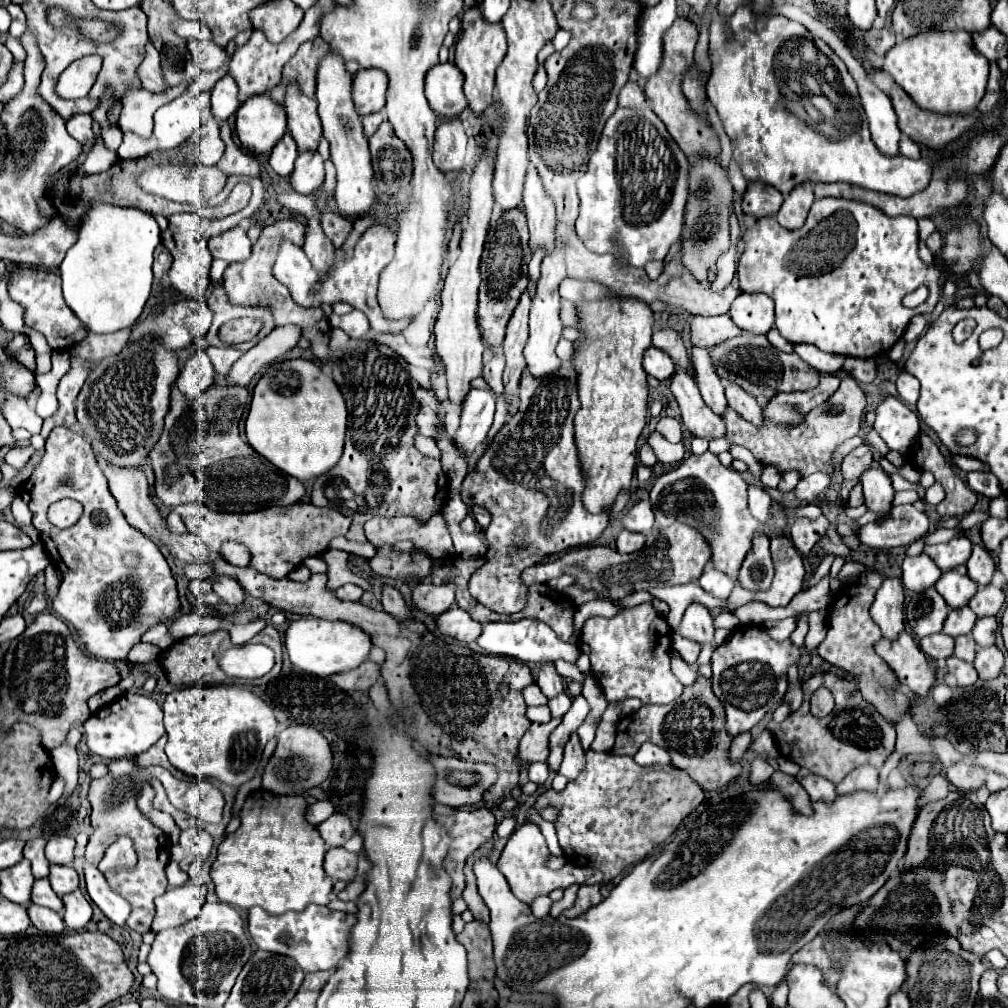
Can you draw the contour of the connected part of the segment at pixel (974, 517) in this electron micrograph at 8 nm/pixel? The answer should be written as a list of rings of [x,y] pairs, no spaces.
[[[971,511],[962,518],[959,525],[962,531],[967,531],[978,524],[982,524],[988,517],[989,515],[984,512]]]

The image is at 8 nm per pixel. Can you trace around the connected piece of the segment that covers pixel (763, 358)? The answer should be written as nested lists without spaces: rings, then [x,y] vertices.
[[[742,333],[742,337],[734,337],[734,341],[726,341],[726,345],[718,345],[714,349],[714,361],[718,365],[718,375],[738,383],[746,393],[750,393],[760,407],[764,407],[778,393],[794,393],[794,391],[810,391],[820,383],[820,371],[802,361],[796,353],[782,353],[770,345],[766,335]]]

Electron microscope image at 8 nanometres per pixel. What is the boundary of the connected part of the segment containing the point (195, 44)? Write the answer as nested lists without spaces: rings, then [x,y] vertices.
[[[188,41],[188,49],[194,57],[194,63],[202,71],[220,71],[222,67],[228,65],[228,55],[224,49],[214,45],[214,41]]]

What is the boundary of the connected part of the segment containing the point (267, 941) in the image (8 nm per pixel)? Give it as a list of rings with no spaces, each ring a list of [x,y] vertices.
[[[310,905],[304,911],[288,911],[284,915],[268,915],[264,909],[250,909],[248,931],[254,943],[270,953],[280,953],[294,959],[304,973],[334,969],[346,955],[346,941],[356,917],[332,911],[322,905]]]

